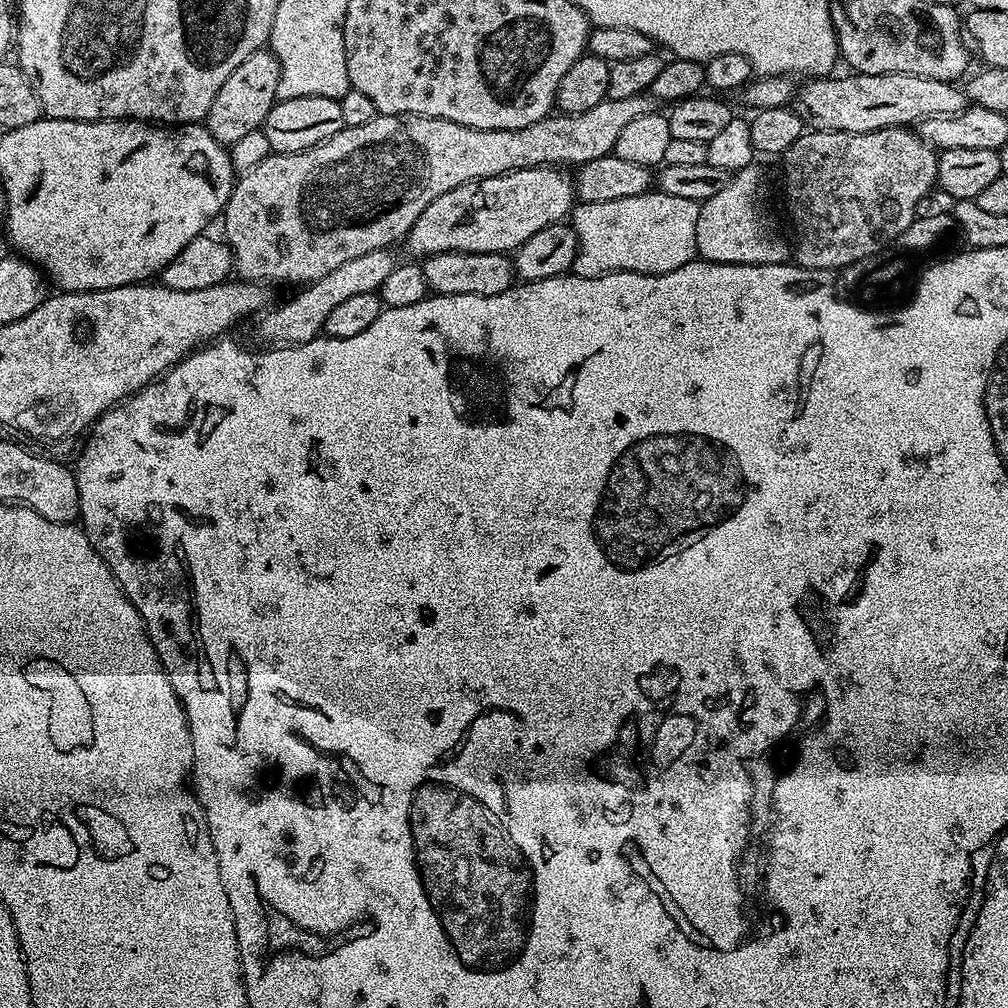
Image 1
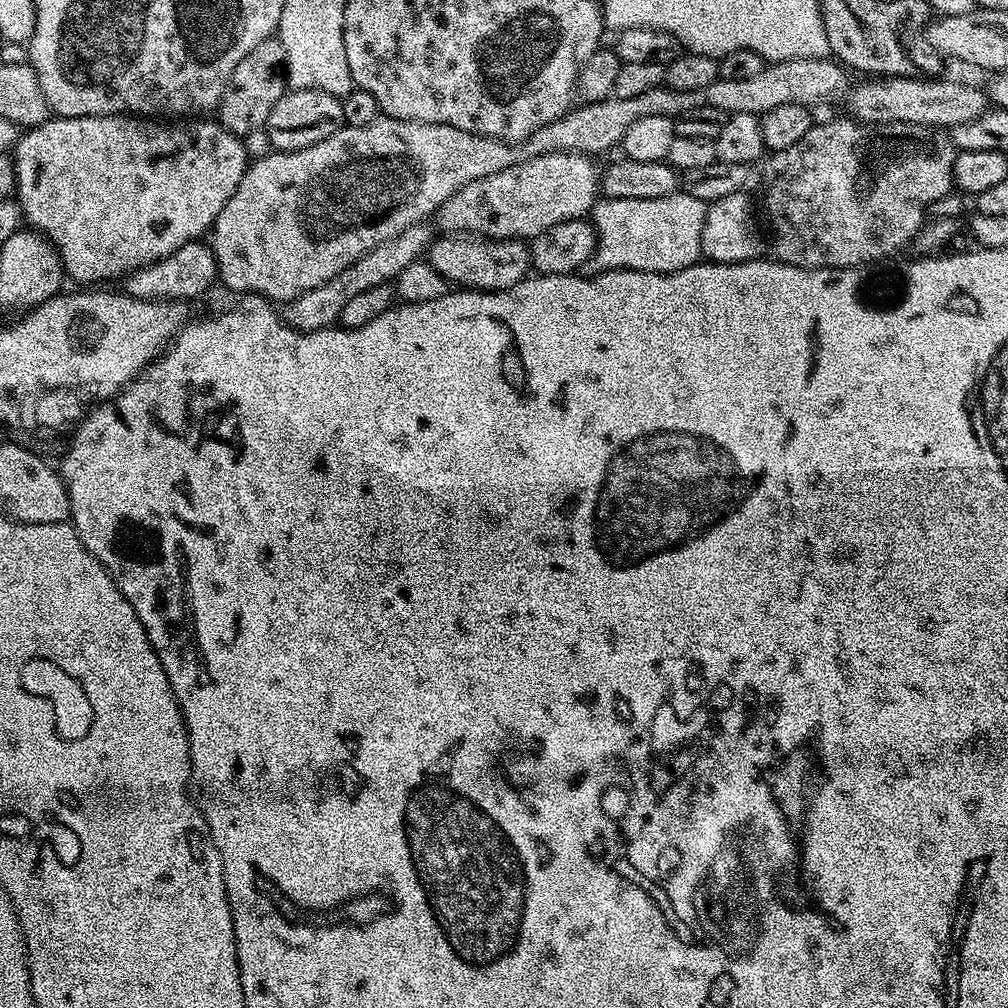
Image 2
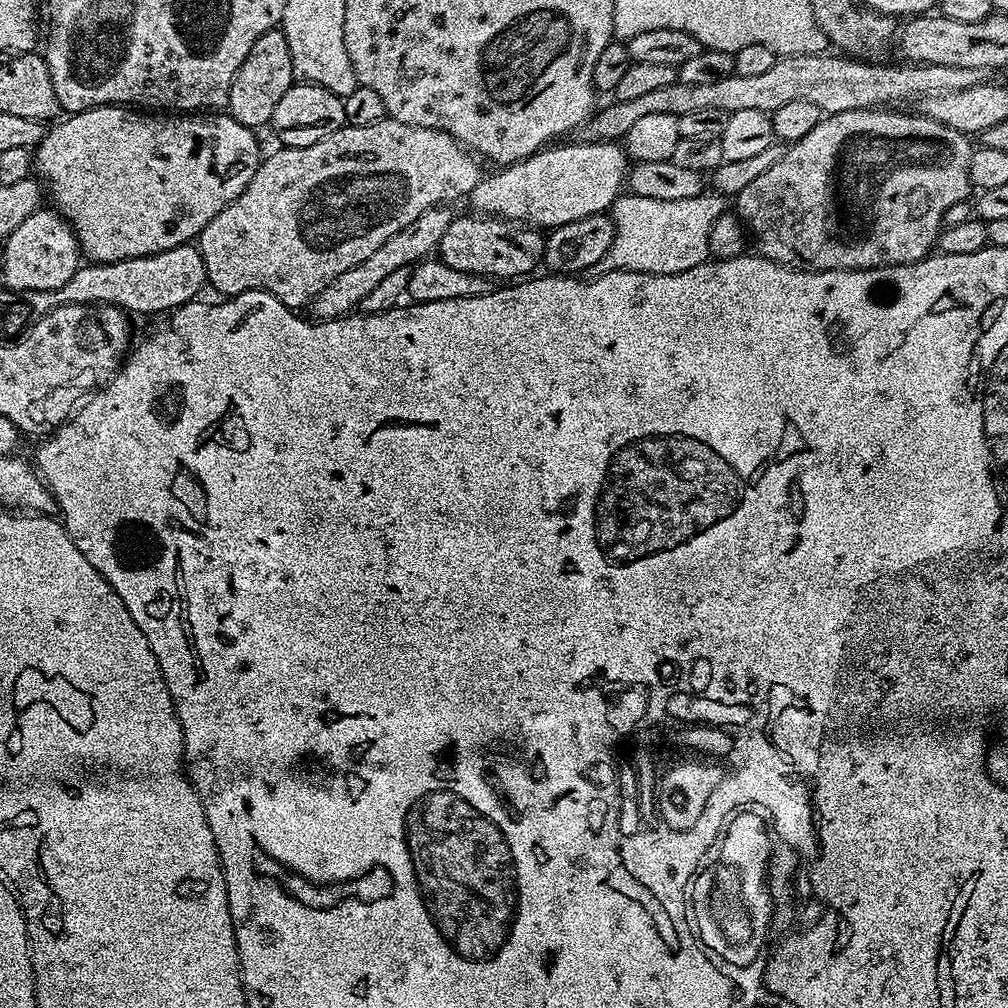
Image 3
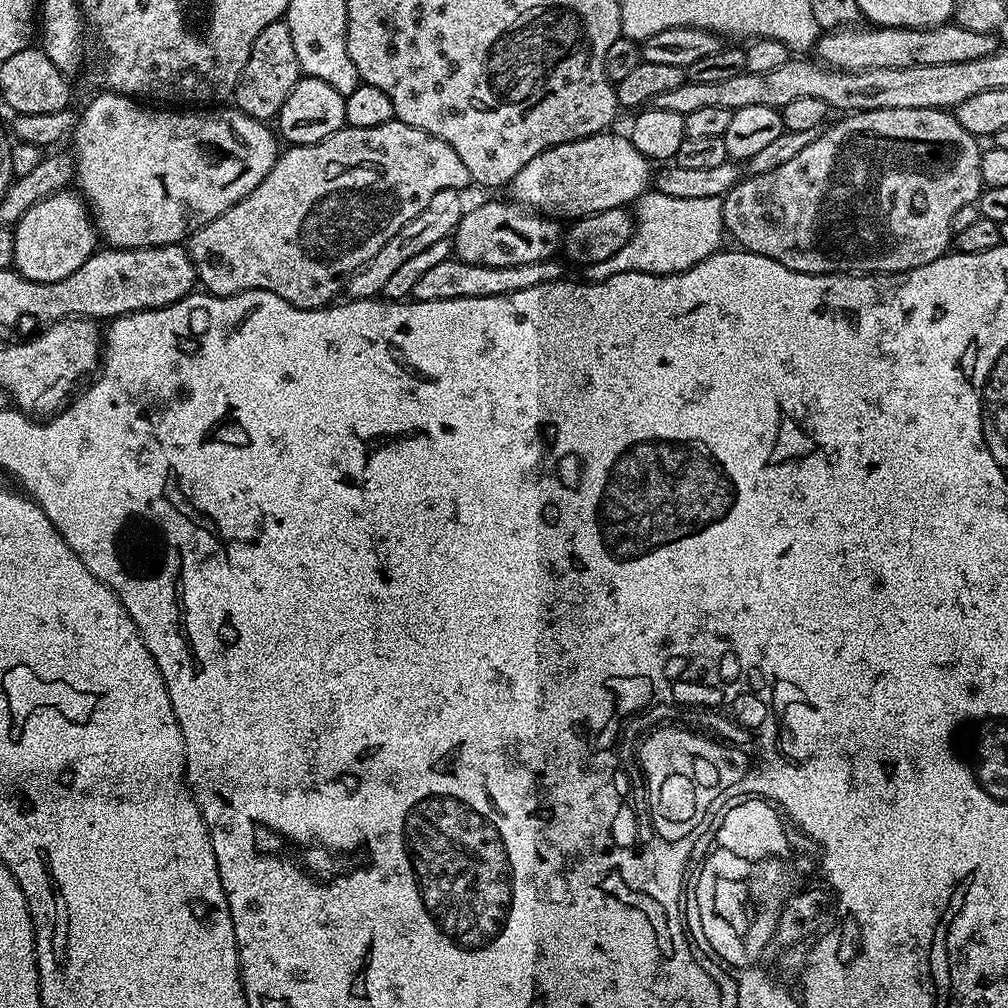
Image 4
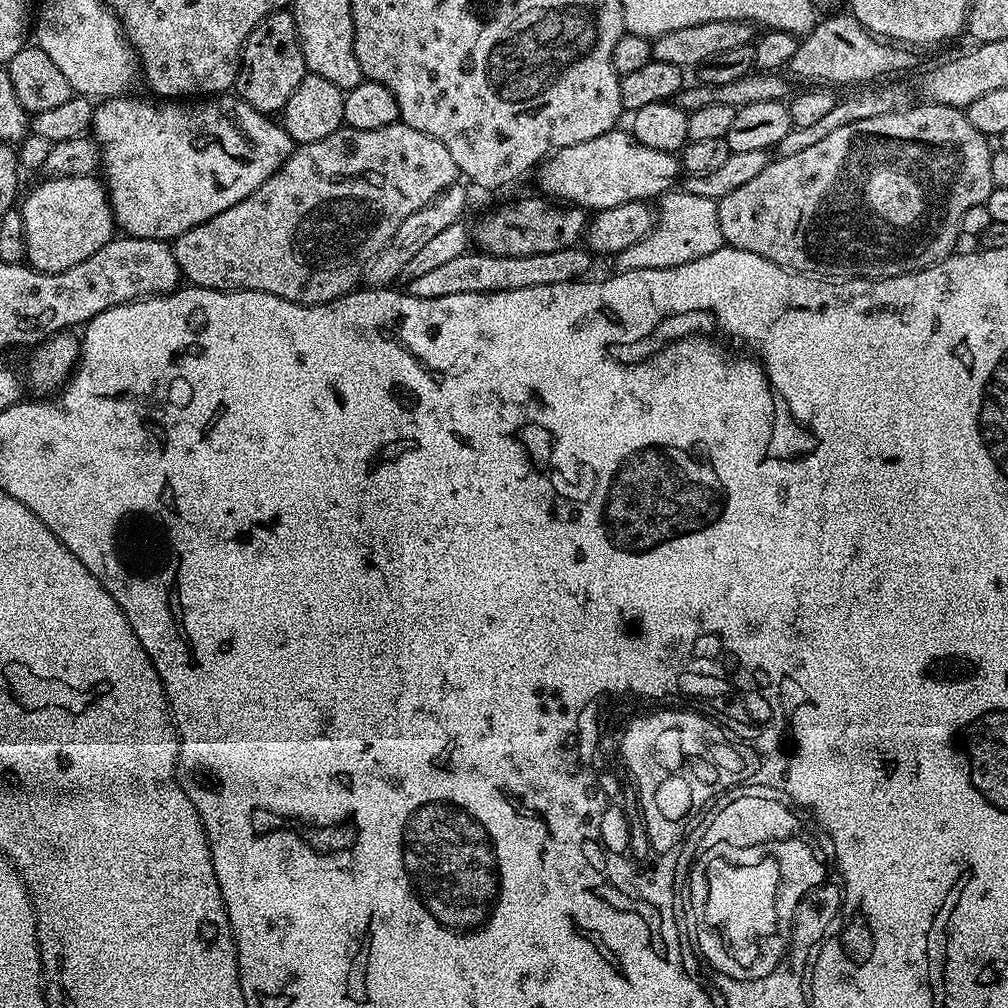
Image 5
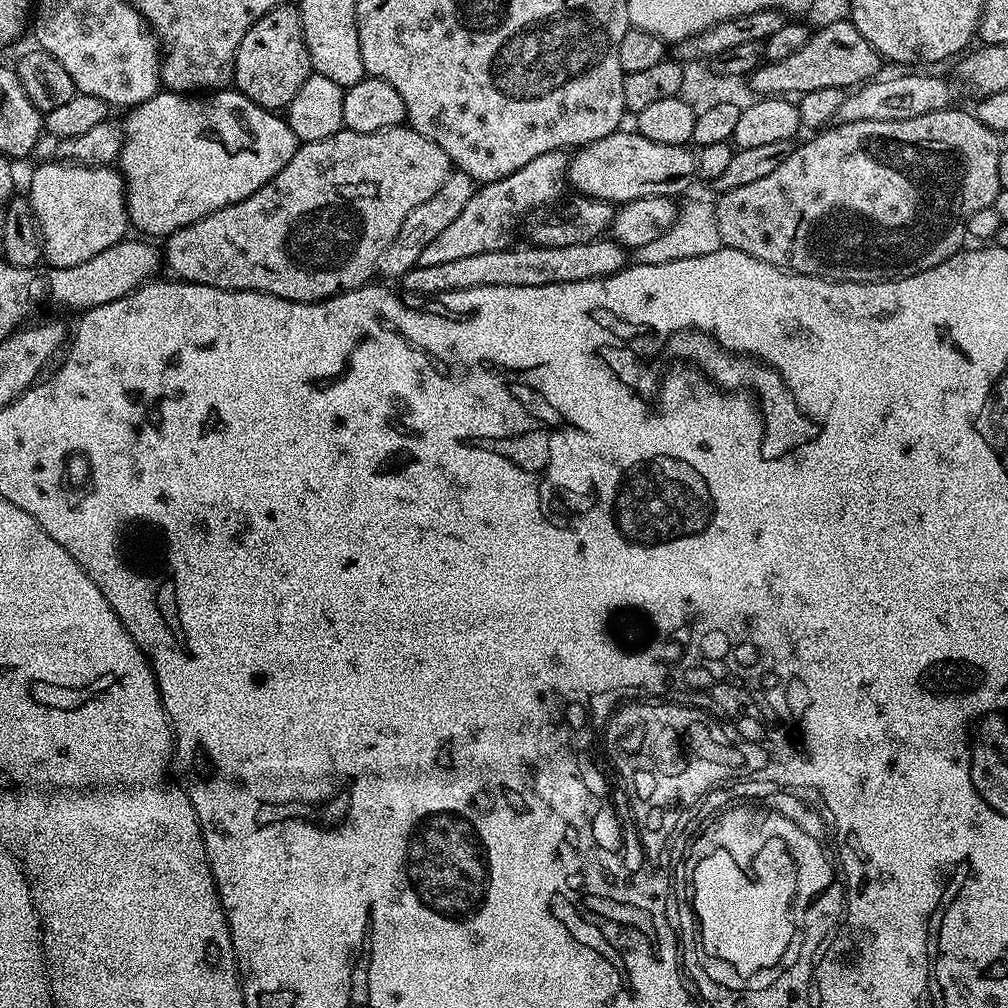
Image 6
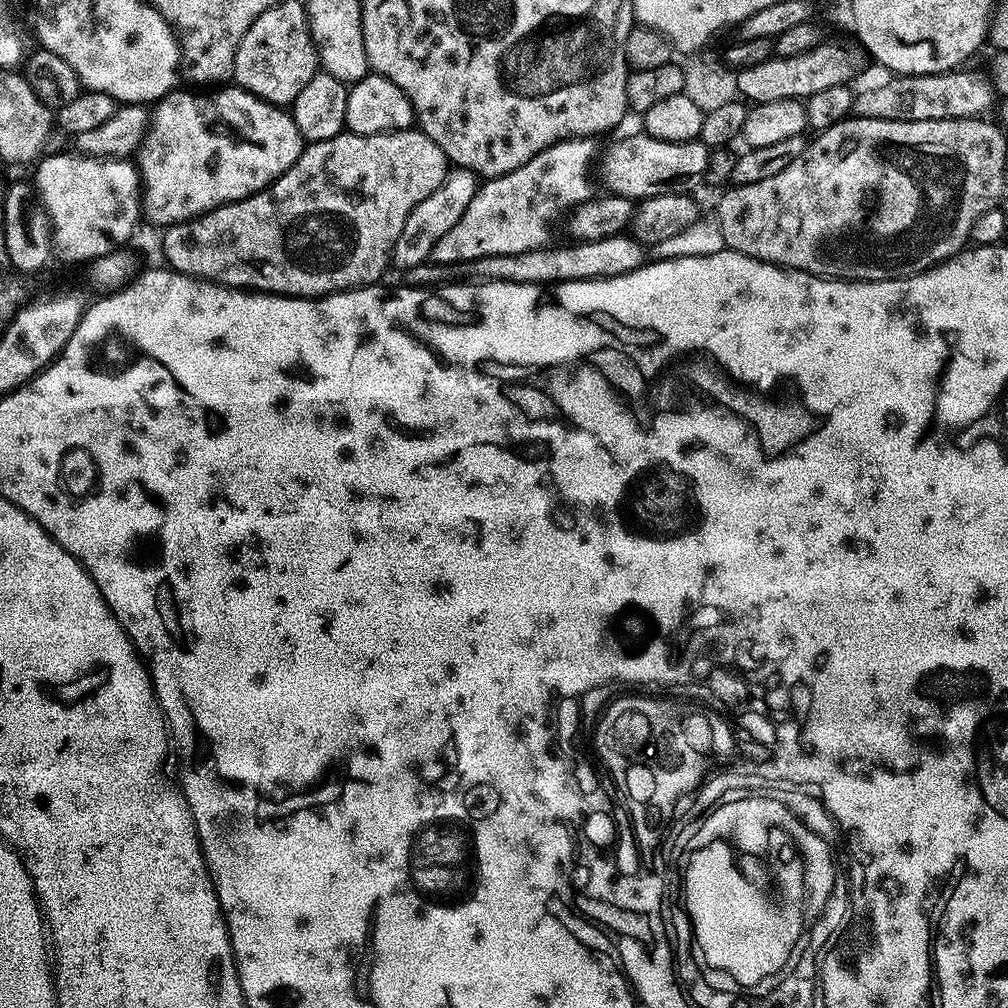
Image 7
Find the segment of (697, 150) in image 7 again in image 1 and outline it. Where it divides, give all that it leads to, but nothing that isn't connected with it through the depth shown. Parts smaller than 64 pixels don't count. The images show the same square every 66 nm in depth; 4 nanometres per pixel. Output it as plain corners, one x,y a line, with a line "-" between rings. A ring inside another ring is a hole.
556,166
519,168
485,180
471,180
454,190
446,190
442,198
434,198
418,222
408,231
409,257
423,258
443,252
470,254
515,253
538,230
561,223
574,207
574,180
567,171

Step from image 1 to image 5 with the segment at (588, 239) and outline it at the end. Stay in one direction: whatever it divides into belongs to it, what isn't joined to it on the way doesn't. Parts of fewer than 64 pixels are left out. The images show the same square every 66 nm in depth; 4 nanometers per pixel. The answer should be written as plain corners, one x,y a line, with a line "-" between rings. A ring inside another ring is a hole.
673,190
659,197
656,225
652,227
652,232
646,234
642,242
634,242
630,250
622,250
620,255
615,257
614,264
617,264
615,267
622,272
666,270
682,266
691,260
706,258
706,254
714,254
714,250
722,247
725,247
725,243
722,226
718,226
716,201
690,194
686,190

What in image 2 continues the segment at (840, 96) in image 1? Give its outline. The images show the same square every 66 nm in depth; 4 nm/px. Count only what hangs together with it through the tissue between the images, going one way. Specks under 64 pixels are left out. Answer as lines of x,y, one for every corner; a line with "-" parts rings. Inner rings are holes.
911,75
893,76
891,78
876,78
870,84
860,84
847,93
848,100
847,115
861,124
892,124
902,122
903,124
921,124
927,128
937,130
951,130
957,128
962,122
970,122
988,111
990,101
988,93
983,87
975,88
972,84
963,84
960,80
932,80
936,78
916,78
912,80

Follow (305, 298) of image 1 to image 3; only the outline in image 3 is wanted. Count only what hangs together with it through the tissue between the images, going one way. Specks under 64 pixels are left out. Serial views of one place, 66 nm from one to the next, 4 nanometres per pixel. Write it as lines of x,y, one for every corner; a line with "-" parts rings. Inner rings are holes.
437,206
418,214
418,218
414,218
410,226
402,226
402,230
394,234
394,238
386,238
386,242
382,242
382,246
378,246
378,250
374,250
374,254
366,258
366,262
350,266
346,274
338,274
338,278
334,278
334,282
330,282
330,286
326,286
322,294
313,298
310,305
311,315
318,320
336,320
340,316
355,313
362,298
366,298
366,294
371,294
393,270
412,268
421,260
431,257
439,249
442,234
446,234
454,218
454,212
450,209
448,206

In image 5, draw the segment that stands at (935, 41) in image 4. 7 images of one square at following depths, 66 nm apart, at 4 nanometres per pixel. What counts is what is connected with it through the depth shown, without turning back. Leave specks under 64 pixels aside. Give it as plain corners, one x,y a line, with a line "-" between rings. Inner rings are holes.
828,14
825,16
828,16
823,19
821,19
811,30
811,32
808,33
807,36
803,37
803,39
800,40
800,45
798,46
798,50
794,54
794,58
792,59
792,63
790,65
790,72
793,72
794,75
797,76
800,80
812,80
808,82
815,82
817,85
820,86
836,86
832,84
860,84
856,86
868,86
871,85
873,82
880,82
883,80
880,80
883,78
883,76
892,76
895,74
895,72
904,72
907,70
907,68
912,68
916,64
916,60
912,55
914,55
913,49
908,46
901,46
895,42
889,42
881,37
874,36
872,33
868,32
865,28
862,27
861,24
856,21
856,17
851,14
845,14
845,16
836,16
840,14

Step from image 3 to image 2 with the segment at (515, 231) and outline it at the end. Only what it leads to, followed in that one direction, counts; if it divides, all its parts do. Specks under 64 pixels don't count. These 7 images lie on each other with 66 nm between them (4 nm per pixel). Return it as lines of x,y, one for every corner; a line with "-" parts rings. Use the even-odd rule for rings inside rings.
440,234
433,239
428,245
426,259
430,266
434,266
434,270
438,270
438,274
442,274
442,278
446,278
449,285
455,286
460,290
475,290
478,292
501,292
502,290
510,290
514,286
518,286
518,282
528,279
530,269
532,268
532,253
529,245
523,240
490,240
482,236
473,236
471,234

